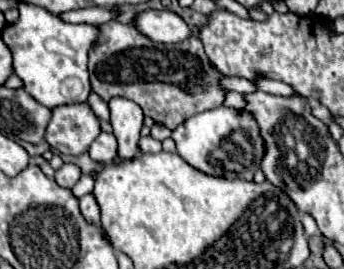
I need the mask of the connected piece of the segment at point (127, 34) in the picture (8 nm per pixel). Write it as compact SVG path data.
M117 21L97 25L99 37L89 51L89 75L91 87L105 101L111 95L123 95L135 101L147 117L169 129L207 109L215 109L223 103L225 93L219 87L221 73L209 63L199 37L189 37L181 43L151 43L145 35L139 35L135 27Z

